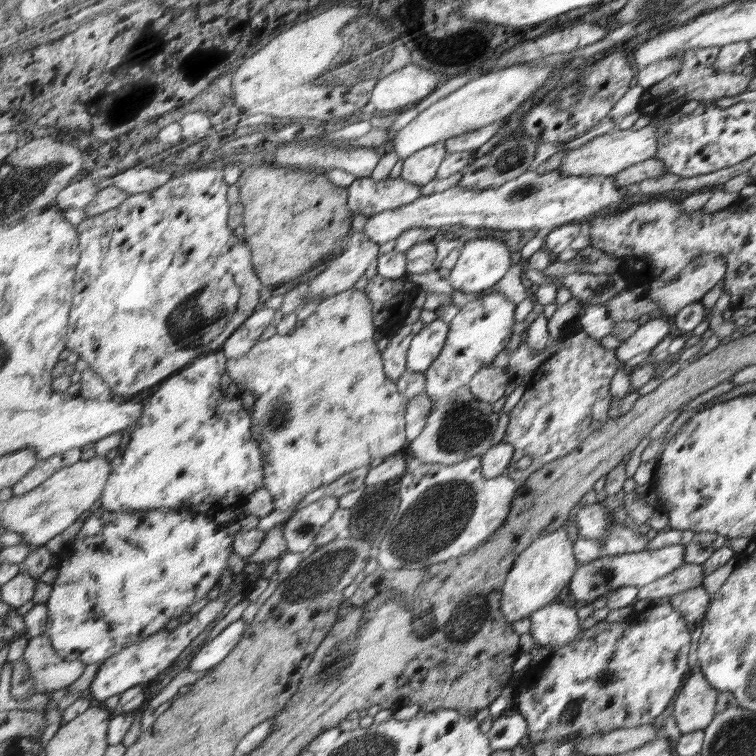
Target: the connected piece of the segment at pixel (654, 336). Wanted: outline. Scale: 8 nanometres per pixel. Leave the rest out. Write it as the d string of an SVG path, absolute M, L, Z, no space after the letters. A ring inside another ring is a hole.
M653 315L649 321L640 325L638 330L630 337L623 340L615 348L615 354L619 362L623 364L630 358L638 356L641 352L652 351L652 349L663 339L668 336L672 329L672 320L668 317Z

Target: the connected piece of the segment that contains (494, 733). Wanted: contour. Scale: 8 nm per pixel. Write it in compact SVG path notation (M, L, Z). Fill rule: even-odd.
M513 708L507 715L493 719L492 727L487 732L490 736L492 750L515 750L519 748L520 739L527 734L526 719Z

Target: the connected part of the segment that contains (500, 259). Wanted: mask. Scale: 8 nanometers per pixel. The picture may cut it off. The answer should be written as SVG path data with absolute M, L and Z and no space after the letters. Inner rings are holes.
M471 233L456 264L451 268L450 286L463 293L484 292L498 285L507 276L508 270L510 270L510 250L504 241L486 237L481 233Z

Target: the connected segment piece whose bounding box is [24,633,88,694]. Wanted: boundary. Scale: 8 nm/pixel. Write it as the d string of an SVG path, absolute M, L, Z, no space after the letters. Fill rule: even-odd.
M44 633L30 641L24 660L33 674L34 694L54 692L78 682L88 665L84 661L68 661L58 654L52 636Z

